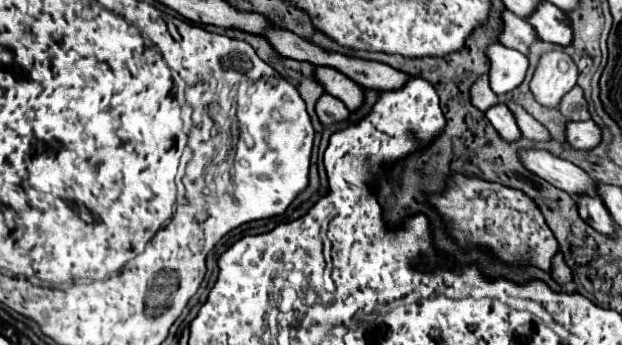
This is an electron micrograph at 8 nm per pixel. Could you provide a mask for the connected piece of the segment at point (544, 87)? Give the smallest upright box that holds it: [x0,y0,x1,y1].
[530,50,576,108]

